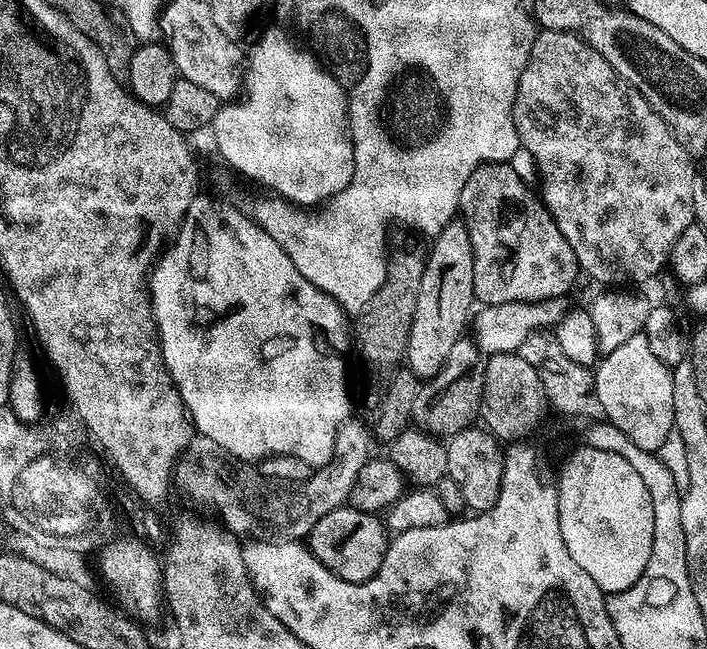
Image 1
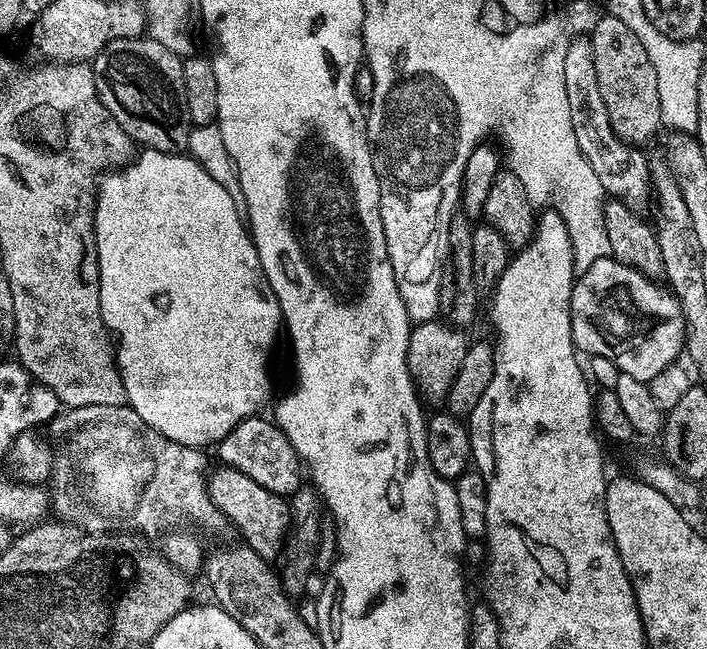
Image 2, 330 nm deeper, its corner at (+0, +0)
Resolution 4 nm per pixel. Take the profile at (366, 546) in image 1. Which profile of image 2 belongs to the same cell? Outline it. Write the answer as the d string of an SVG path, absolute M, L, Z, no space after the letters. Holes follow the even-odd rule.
M222 466L218 468L216 477L211 477L208 493L212 495L212 501L221 513L223 513L225 519L234 524L239 530L241 536L244 538L243 543L247 547L252 548L260 555L263 560L269 562L275 561L284 552L286 548L286 541L290 536L290 529L292 527L292 509L289 501L285 497L274 494L270 490L264 489L262 486L258 486L258 482L252 481L251 478L246 478L246 474L242 474L238 470Z

